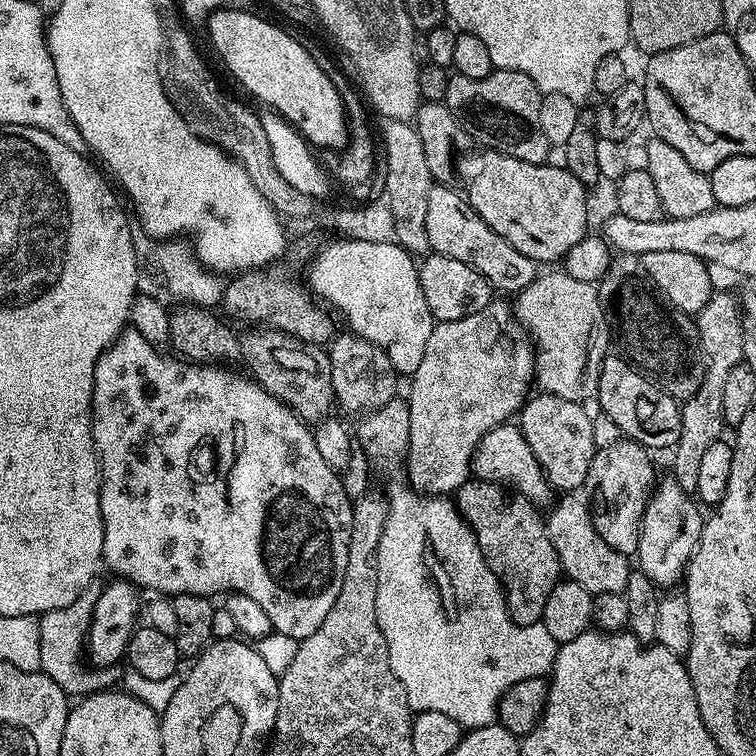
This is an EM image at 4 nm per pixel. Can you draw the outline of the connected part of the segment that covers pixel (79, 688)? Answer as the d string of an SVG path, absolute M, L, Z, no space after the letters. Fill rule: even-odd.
M93 582L70 606L62 606L58 610L50 610L39 617L40 621L40 641L36 649L40 659L40 671L45 672L58 686L67 692L69 697L83 698L92 695L93 692L102 692L113 687L117 683L118 672L112 666L96 666L92 672L79 672L76 663L82 660L82 653L86 648L88 638L88 627L94 614L96 599L100 596L101 585Z

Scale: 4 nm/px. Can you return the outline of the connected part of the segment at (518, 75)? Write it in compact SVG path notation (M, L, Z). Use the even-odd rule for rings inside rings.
M493 70L486 78L453 75L443 103L456 116L465 133L481 144L481 149L501 152L522 162L542 164L549 159L550 145L539 122L541 90L525 72Z

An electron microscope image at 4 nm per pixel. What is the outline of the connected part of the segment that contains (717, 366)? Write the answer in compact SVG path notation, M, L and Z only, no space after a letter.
M713 291L712 297L702 306L700 312L695 313L696 337L700 340L700 355L704 370L704 377L698 386L698 390L693 396L687 397L683 401L680 410L680 437L676 443L672 456L672 468L670 475L676 479L678 486L688 493L695 493L698 481L698 469L701 466L701 459L705 456L705 451L721 439L720 431L726 428L724 423L724 411L722 410L722 386L726 386L726 374L730 374L732 368L737 368L744 359L742 354L742 304L739 299L735 300L728 292Z

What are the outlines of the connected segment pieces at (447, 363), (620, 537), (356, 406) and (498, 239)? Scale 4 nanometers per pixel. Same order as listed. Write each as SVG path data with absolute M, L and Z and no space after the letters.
M494 298L478 314L470 314L466 318L457 320L441 320L435 325L430 334L430 339L426 342L426 350L422 353L422 363L418 365L418 370L410 374L412 385L408 388L406 403L408 413L410 414L410 434L408 435L408 450L406 453L406 465L408 464L407 483L413 492L426 496L443 496L455 493L457 488L462 487L470 479L472 470L472 454L476 449L476 443L482 439L494 426L509 423L523 408L525 400L529 399L530 391L528 387L533 387L536 374L536 350L525 329L514 315L514 308L511 303L508 304L504 298Z
M621 438L614 446L597 448L586 474L586 499L592 511L594 530L614 550L625 554L635 553L640 537L640 523L648 505L654 485L657 483L656 468L652 465L649 449L633 440Z
M340 334L331 341L327 353L332 375L332 395L339 407L341 404L348 412L367 414L397 399L396 367L374 342L361 340L359 336L351 334Z
M434 186L430 190L430 202L426 202L426 238L428 247L435 255L446 258L458 258L458 262L466 262L497 293L515 294L530 286L538 275L537 261L531 260L526 254L514 250L506 238L494 234L480 215L472 209L467 199L455 192L452 186Z

